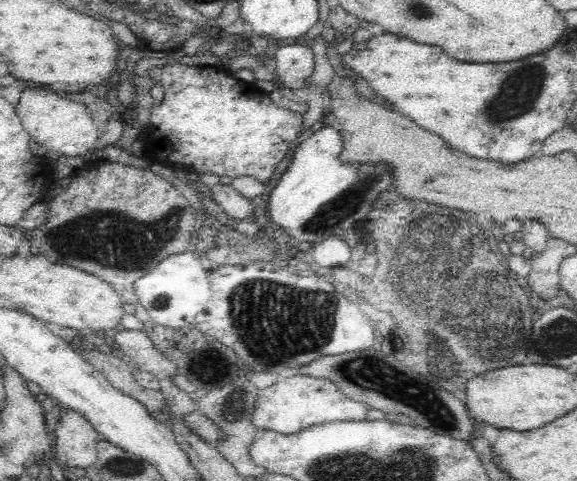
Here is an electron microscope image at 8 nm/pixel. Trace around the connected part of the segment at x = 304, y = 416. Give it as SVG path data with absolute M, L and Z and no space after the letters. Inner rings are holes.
M291 376L267 388L259 389L252 419L263 431L274 430L290 435L302 428L335 421L365 420L367 405L352 401L339 392L329 380L317 380L309 376Z

